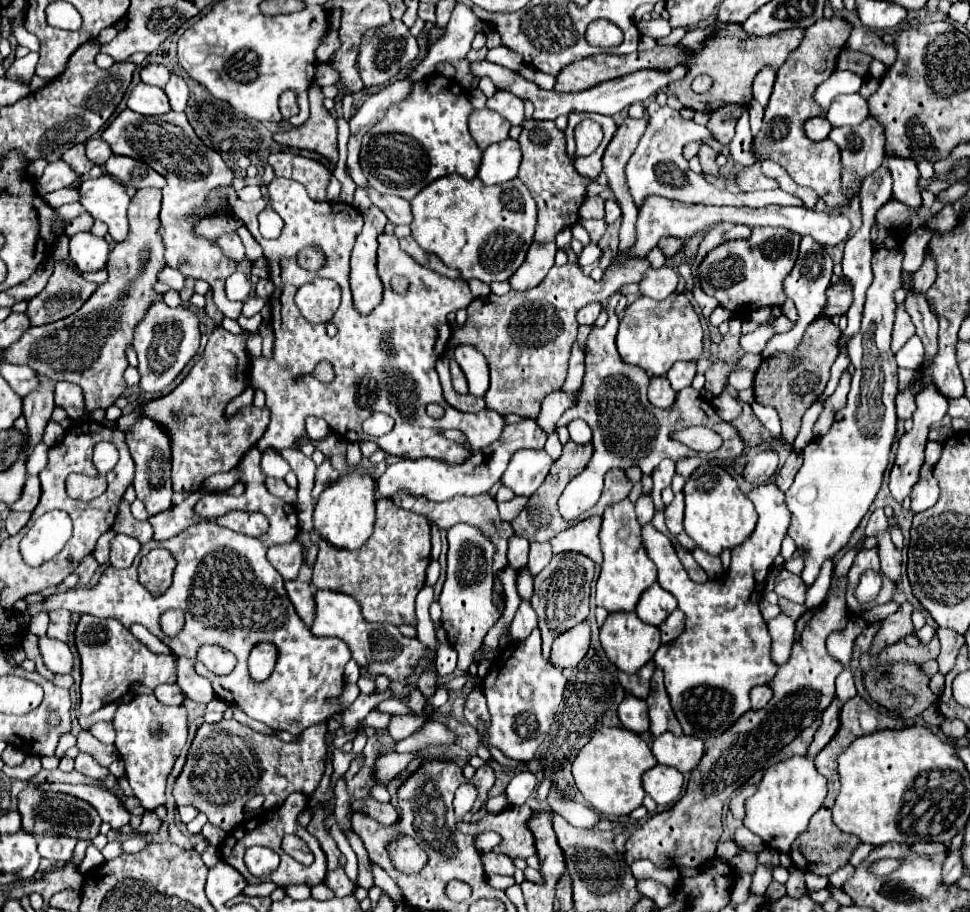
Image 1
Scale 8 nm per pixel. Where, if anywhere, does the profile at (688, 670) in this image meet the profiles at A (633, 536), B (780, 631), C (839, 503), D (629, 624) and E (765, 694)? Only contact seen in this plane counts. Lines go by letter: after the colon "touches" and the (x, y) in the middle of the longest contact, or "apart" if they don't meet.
A: touches (648, 555)
B: touches (770, 646)
C: touches (789, 512)
D: touches (655, 652)
E: touches (751, 690)

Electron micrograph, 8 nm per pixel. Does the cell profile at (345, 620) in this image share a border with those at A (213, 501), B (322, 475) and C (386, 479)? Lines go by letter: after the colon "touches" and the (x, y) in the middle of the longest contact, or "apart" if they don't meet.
A: touches (335, 637)
B: apart
C: apart

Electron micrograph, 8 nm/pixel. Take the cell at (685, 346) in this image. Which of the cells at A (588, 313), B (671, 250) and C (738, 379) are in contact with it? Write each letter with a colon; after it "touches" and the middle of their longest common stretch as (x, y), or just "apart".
A: apart
B: apart
C: apart

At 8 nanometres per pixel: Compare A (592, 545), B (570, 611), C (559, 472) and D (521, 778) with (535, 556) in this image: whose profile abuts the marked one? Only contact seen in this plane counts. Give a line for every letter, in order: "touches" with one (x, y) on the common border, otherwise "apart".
A: touches (551, 548)
B: touches (544, 567)
C: touches (539, 542)
D: apart

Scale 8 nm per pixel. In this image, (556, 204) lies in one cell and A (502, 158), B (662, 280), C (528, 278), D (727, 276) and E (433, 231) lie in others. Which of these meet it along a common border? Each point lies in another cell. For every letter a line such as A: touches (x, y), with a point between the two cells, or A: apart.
A: touches (521, 158)
B: apart
C: touches (541, 242)
D: apart
E: touches (535, 203)

